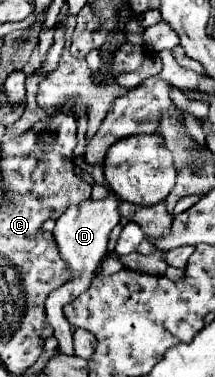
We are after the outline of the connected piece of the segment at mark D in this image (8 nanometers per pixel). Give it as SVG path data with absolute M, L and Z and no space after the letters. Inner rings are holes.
M108 197L104 201L90 199L82 205L68 207L66 213L56 219L56 227L52 233L54 233L58 251L62 255L62 261L66 263L66 271L72 277L66 279L58 289L54 289L48 295L46 317L48 317L48 323L54 327L54 337L60 341L62 353L66 353L66 355L74 355L74 351L72 351L72 331L70 331L70 323L64 315L64 305L70 303L72 299L76 299L90 285L96 269L100 267L102 259L108 253L108 237L118 223L120 223L120 213L118 213L118 201L114 197Z

